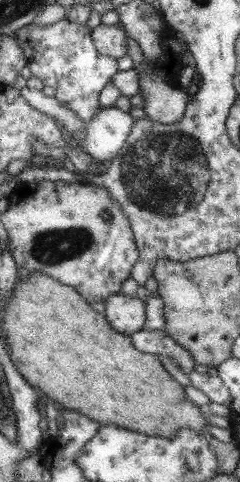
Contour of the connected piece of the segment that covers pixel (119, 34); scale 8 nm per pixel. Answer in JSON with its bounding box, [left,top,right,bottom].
[91,23,128,60]

